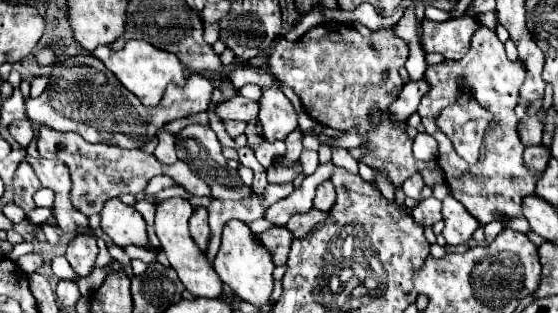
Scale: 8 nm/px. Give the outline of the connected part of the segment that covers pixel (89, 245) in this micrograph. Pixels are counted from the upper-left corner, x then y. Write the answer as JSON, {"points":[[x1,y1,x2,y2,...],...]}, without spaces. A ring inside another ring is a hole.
{"points":[[75,234,75,238,67,246,65,258,69,260,69,264,73,266,77,276,87,276,95,266,97,252,99,252,99,248,97,248,97,238,95,236]]}

